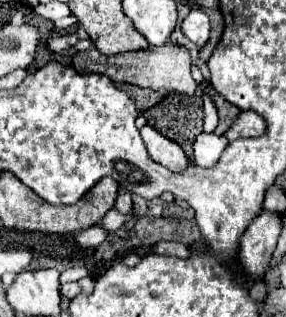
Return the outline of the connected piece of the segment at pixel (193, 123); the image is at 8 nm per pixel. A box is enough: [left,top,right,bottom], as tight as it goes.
[144,95,202,161]

